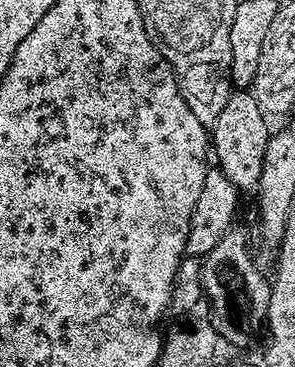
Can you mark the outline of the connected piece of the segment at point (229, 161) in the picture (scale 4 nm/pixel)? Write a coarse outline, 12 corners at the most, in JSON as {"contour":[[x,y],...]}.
{"contour":[[251,91],[210,128],[215,163],[244,194],[260,185],[270,135]]}

